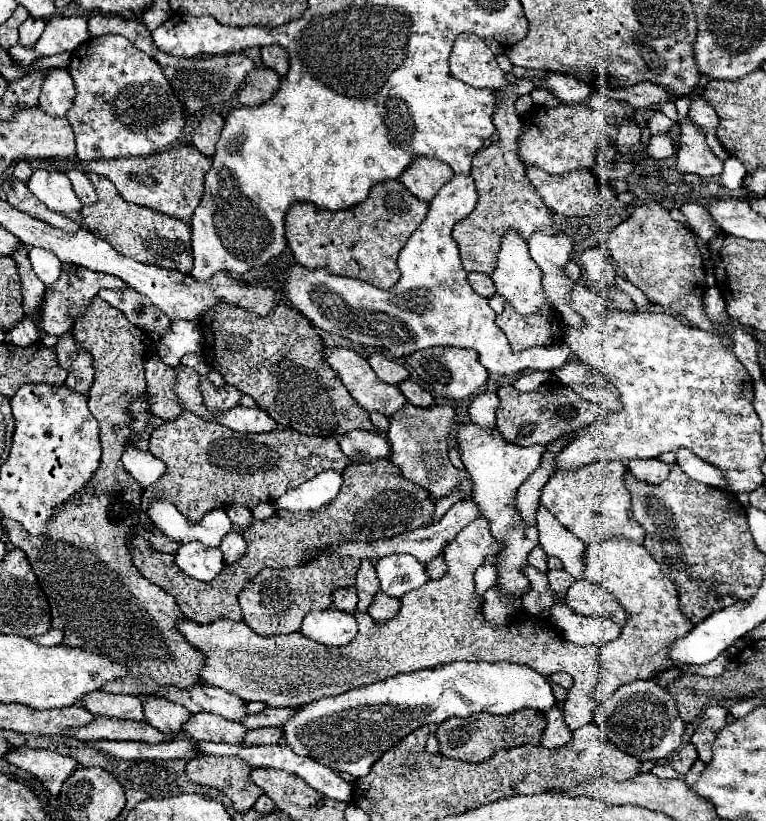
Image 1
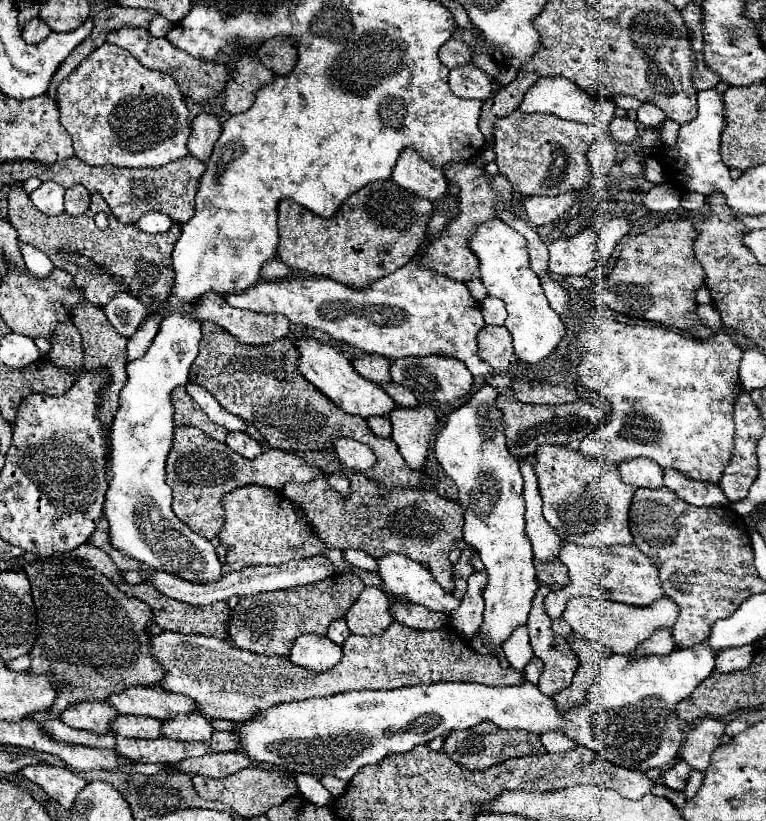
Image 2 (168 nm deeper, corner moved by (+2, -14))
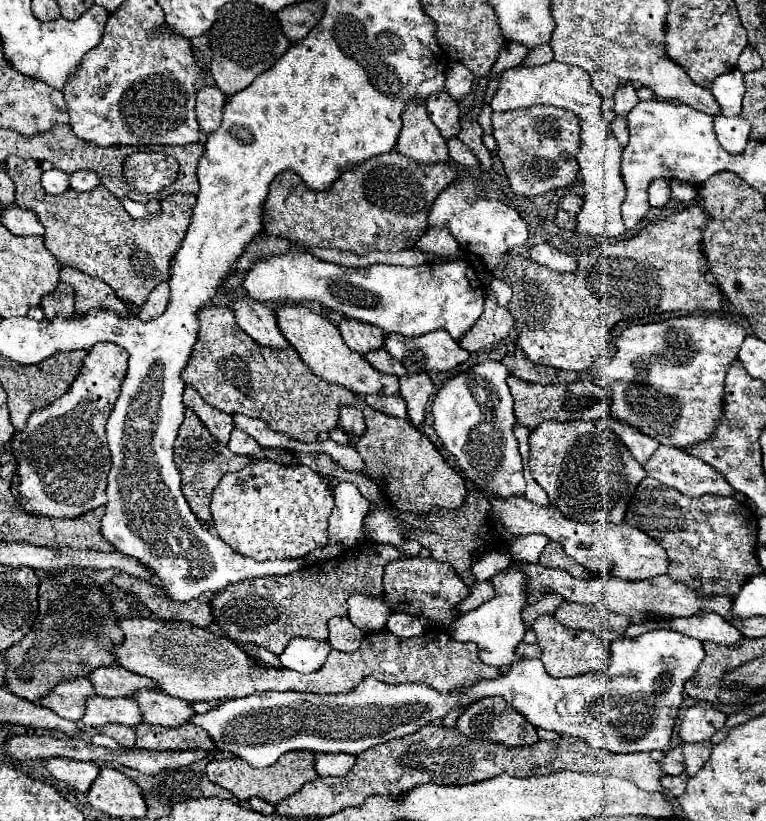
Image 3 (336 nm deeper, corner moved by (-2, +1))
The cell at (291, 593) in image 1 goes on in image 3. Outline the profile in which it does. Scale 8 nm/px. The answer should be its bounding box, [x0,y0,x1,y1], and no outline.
[212,541,404,655]

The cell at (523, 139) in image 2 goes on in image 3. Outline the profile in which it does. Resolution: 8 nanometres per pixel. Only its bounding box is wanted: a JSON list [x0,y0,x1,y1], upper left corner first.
[492,105,580,195]

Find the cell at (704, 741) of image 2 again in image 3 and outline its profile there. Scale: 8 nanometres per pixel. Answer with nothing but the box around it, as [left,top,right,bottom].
[680,704,726,743]

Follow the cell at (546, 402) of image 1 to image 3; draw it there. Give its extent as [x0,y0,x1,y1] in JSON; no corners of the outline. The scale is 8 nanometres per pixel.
[508,375,610,429]

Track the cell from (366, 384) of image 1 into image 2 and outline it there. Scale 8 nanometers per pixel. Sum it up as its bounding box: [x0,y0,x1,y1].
[298,338,396,418]

